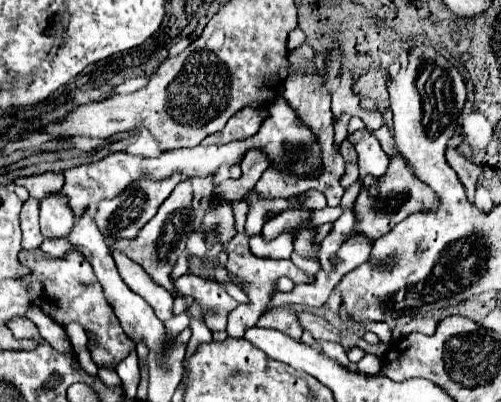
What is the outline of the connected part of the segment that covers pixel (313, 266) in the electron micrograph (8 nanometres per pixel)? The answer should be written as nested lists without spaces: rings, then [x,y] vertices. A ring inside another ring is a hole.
[[[296,252],[292,253],[291,261],[302,271],[306,272],[309,276],[314,276],[320,270],[321,265],[317,256],[312,258],[308,258],[305,256],[300,256],[300,254],[296,254]]]

